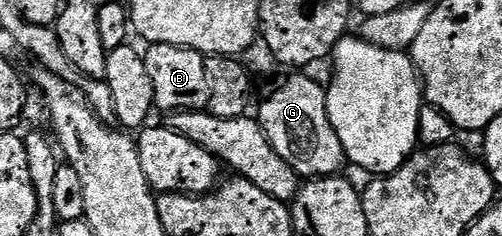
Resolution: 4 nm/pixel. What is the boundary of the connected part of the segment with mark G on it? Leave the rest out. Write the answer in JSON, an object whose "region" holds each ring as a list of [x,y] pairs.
{"region":[[[294,72],[283,86],[278,86],[262,102],[256,111],[259,126],[272,144],[276,156],[280,160],[288,160],[291,168],[300,176],[324,178],[339,173],[348,159],[340,144],[340,136],[336,136],[336,128],[332,128],[326,103],[327,87],[322,86],[314,78],[305,78],[305,73]]]}

